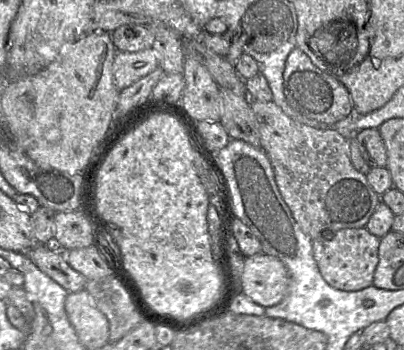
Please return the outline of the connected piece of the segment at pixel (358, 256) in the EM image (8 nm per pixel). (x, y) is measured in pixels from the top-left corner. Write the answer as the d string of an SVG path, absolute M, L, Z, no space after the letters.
M366 227L340 229L329 236L312 240L314 259L323 279L333 288L342 291L359 291L373 285L373 277L379 258L380 238L371 234Z

